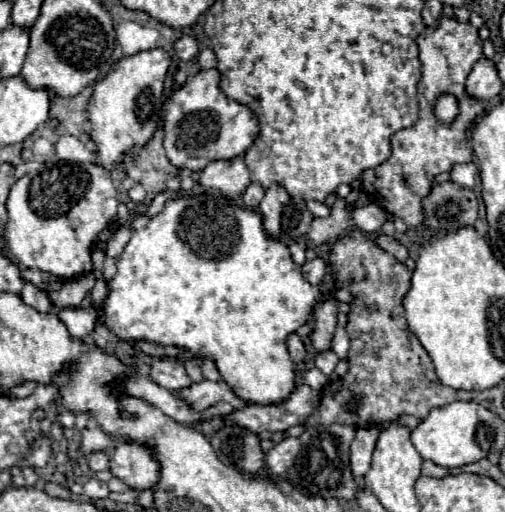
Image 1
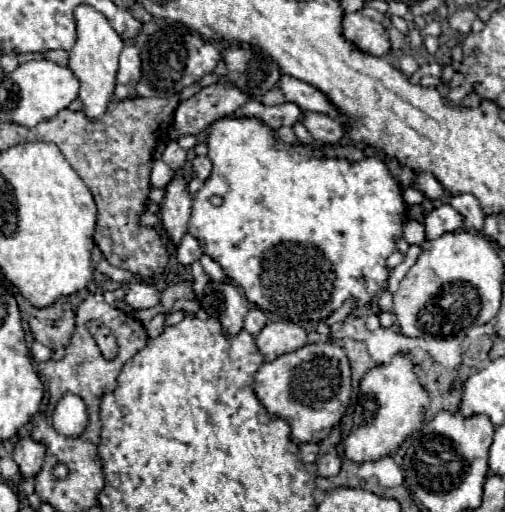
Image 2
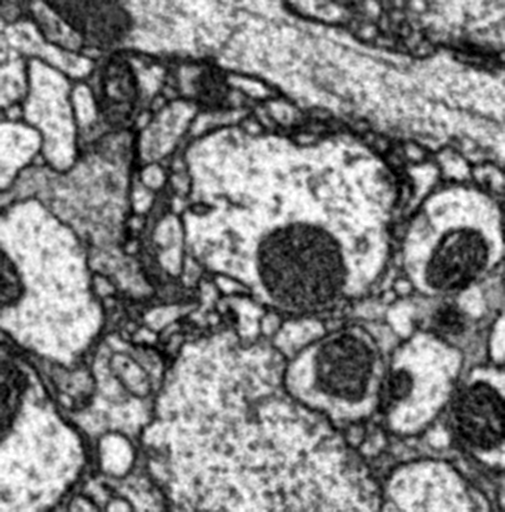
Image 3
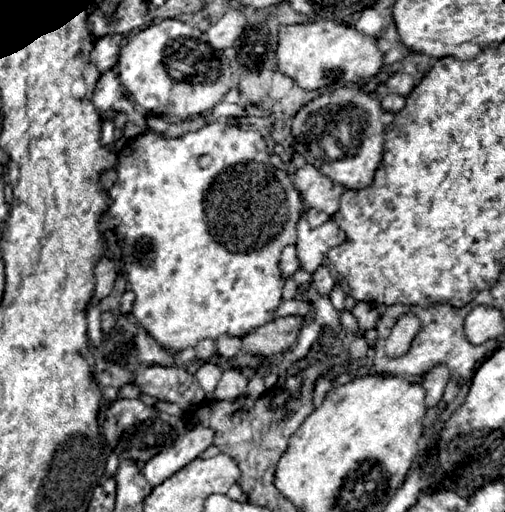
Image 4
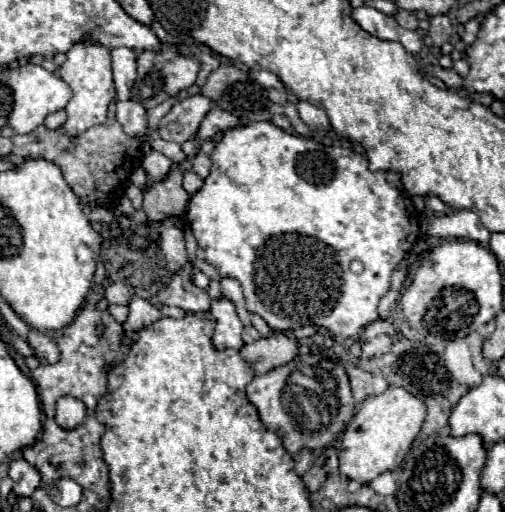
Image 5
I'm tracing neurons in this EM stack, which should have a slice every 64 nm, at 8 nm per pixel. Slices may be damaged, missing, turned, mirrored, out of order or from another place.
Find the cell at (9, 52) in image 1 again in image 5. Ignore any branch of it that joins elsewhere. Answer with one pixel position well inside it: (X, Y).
(501, 469)

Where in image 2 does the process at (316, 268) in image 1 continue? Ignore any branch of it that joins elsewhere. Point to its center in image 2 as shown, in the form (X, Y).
(190, 251)

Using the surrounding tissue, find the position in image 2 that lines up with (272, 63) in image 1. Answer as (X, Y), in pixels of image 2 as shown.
(246, 450)

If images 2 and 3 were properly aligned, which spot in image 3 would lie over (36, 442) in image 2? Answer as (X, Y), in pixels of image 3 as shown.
(88, 490)

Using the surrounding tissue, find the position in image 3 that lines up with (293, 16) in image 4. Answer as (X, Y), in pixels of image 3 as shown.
(468, 371)

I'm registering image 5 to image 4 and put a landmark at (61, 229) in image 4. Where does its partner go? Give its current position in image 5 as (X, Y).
(379, 110)

